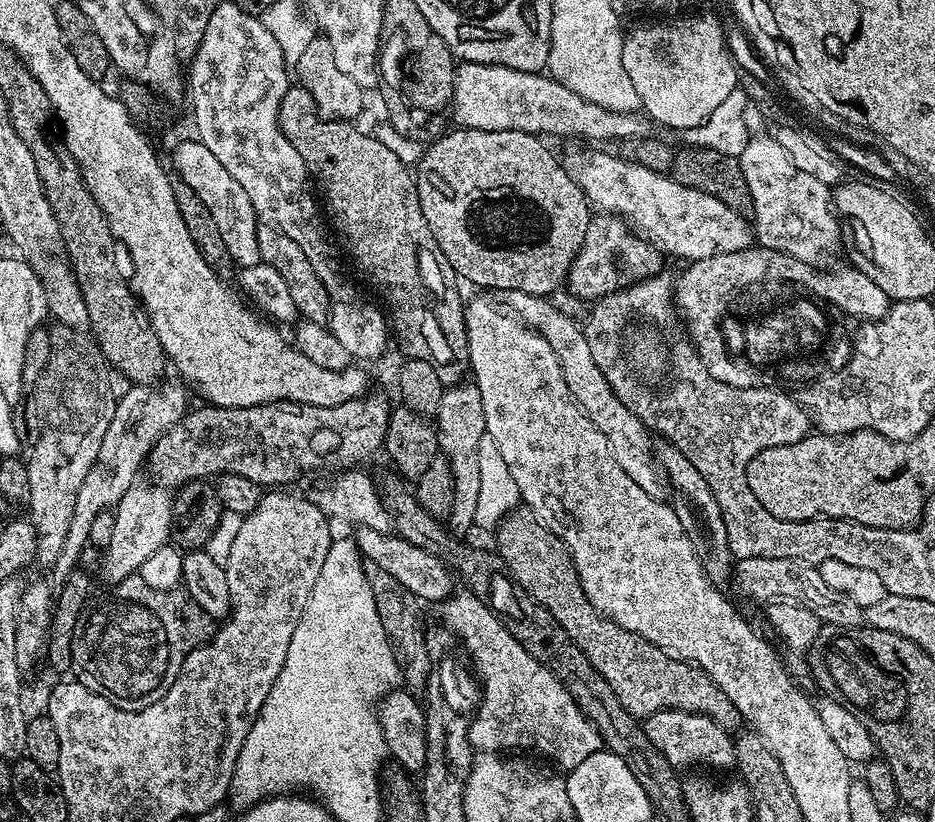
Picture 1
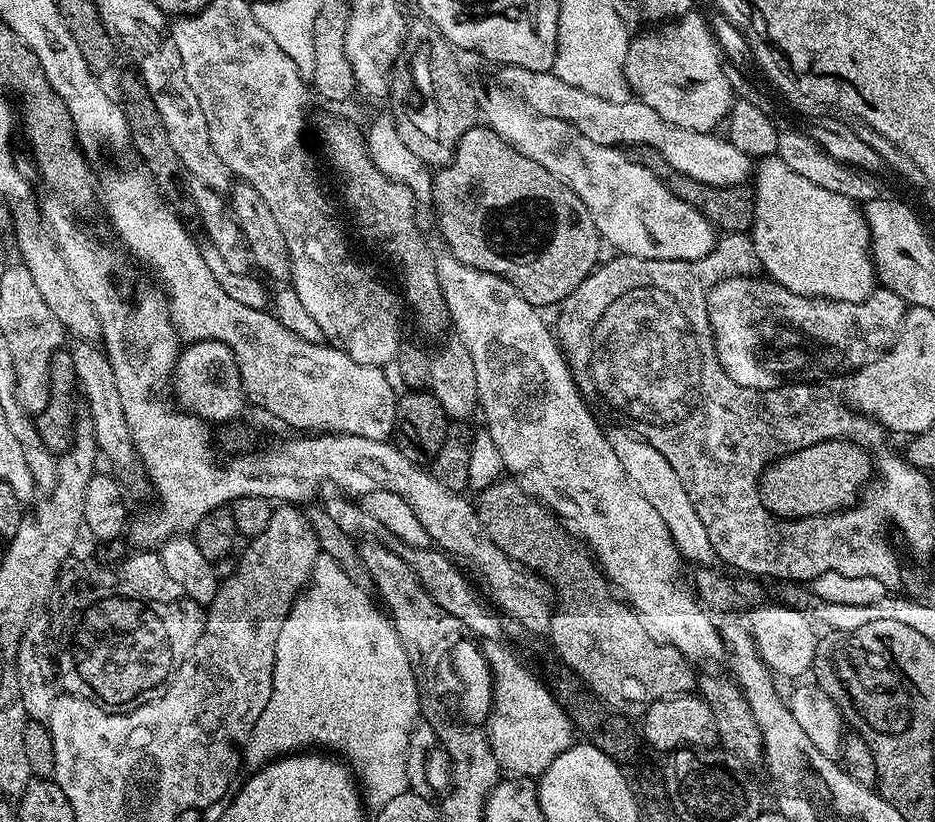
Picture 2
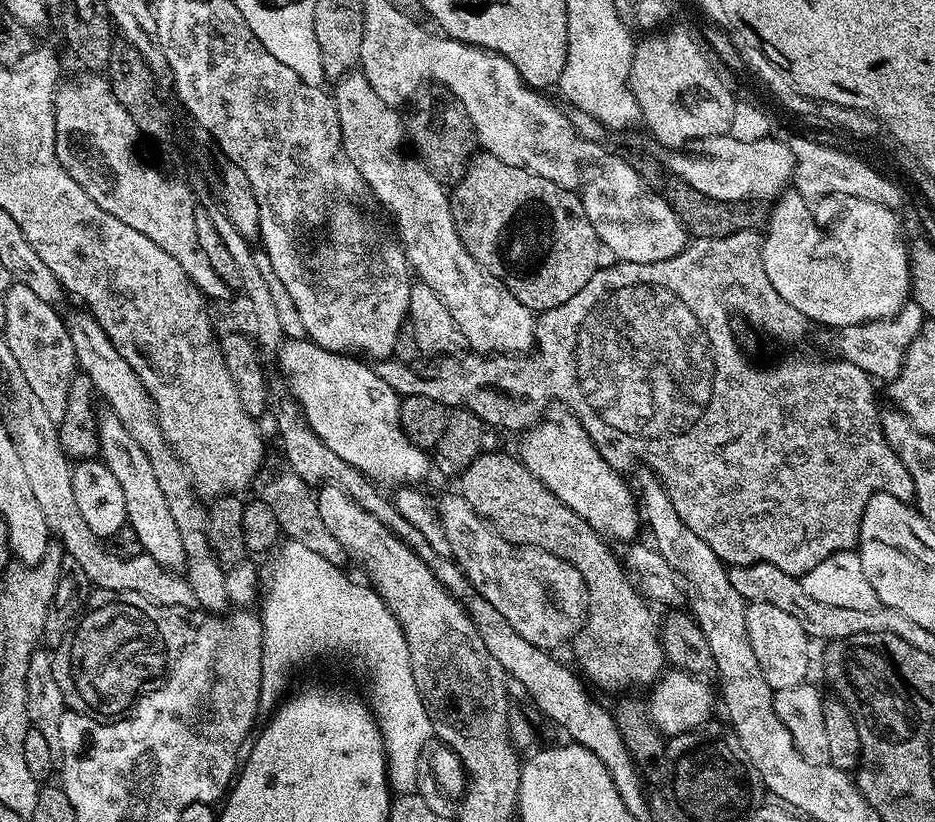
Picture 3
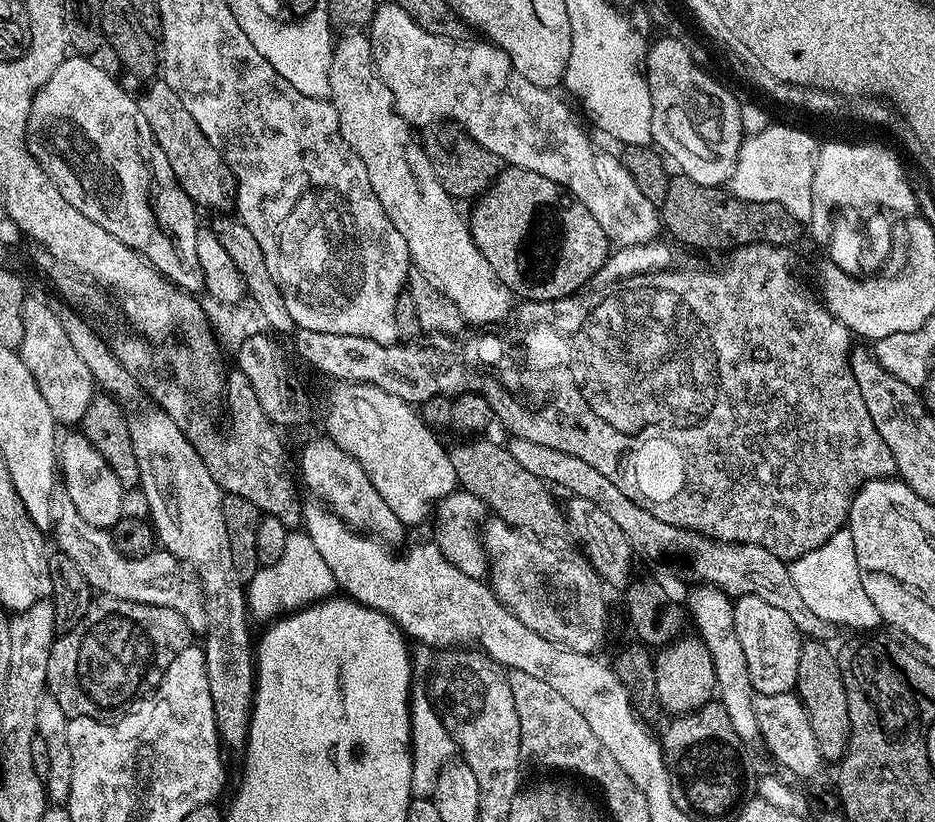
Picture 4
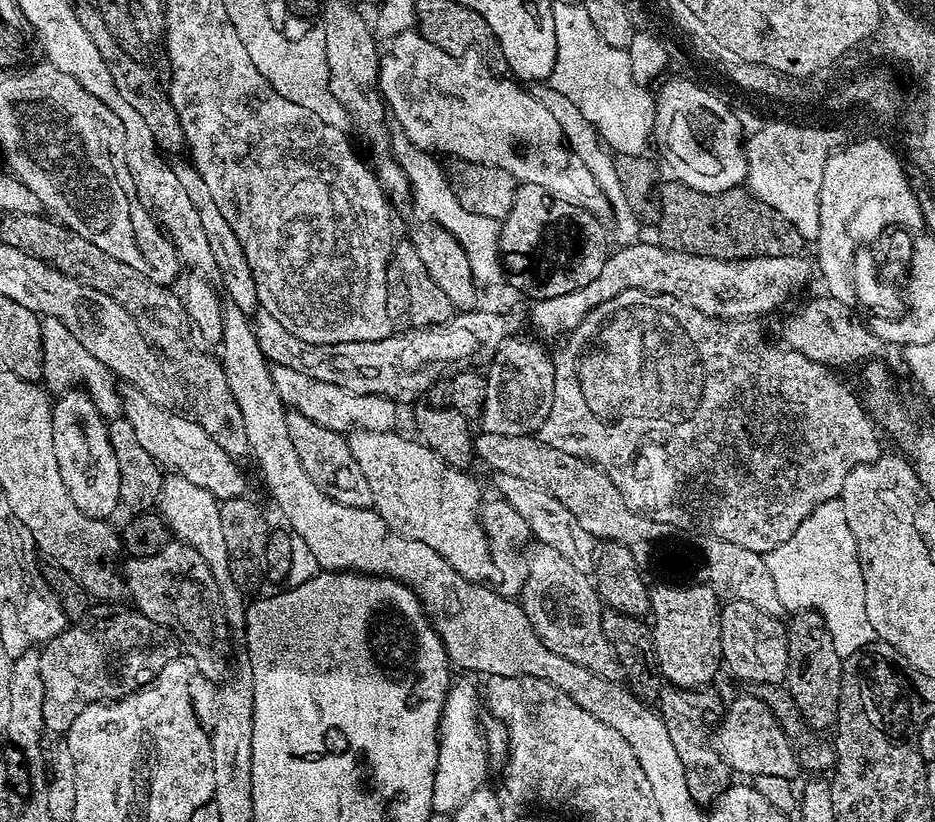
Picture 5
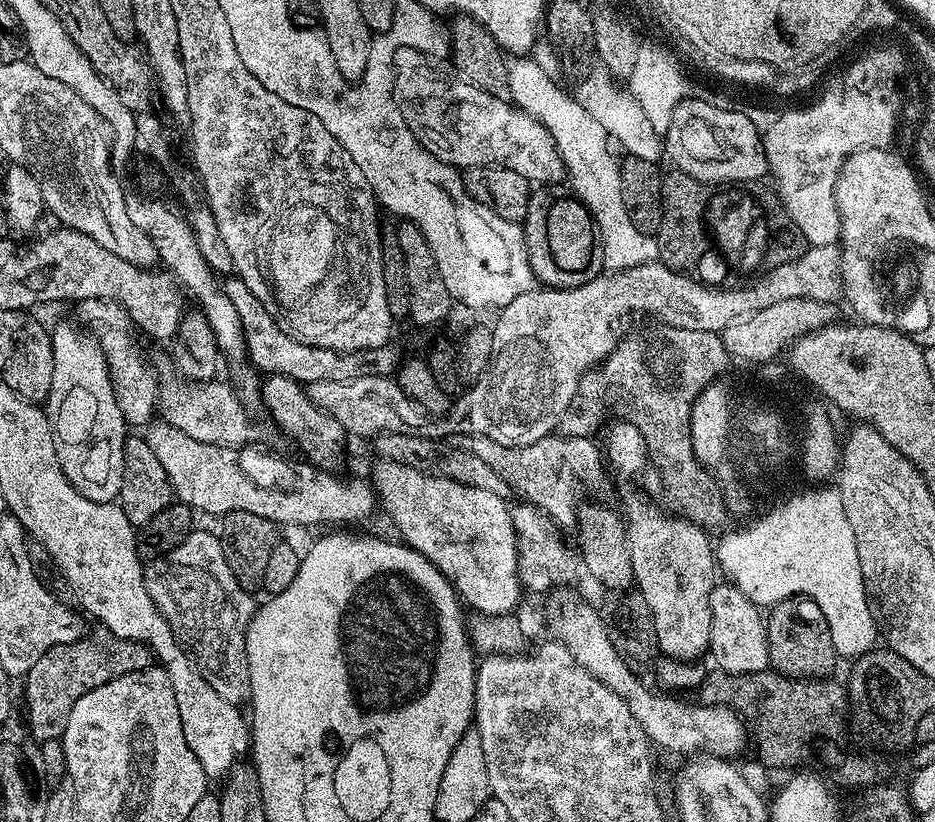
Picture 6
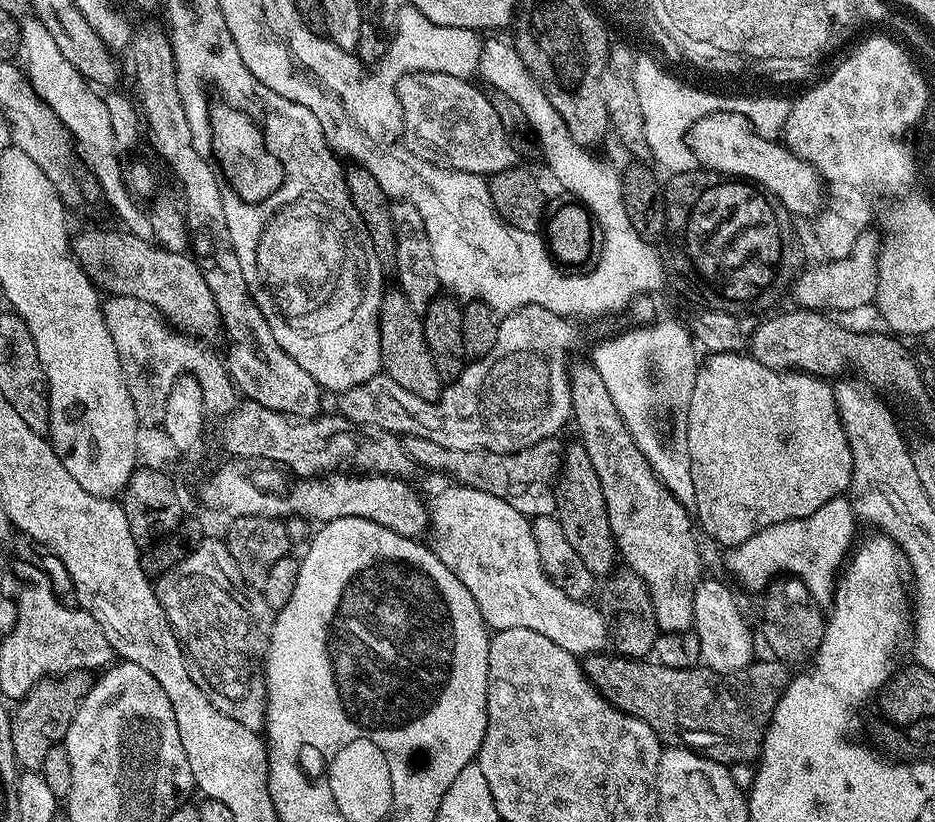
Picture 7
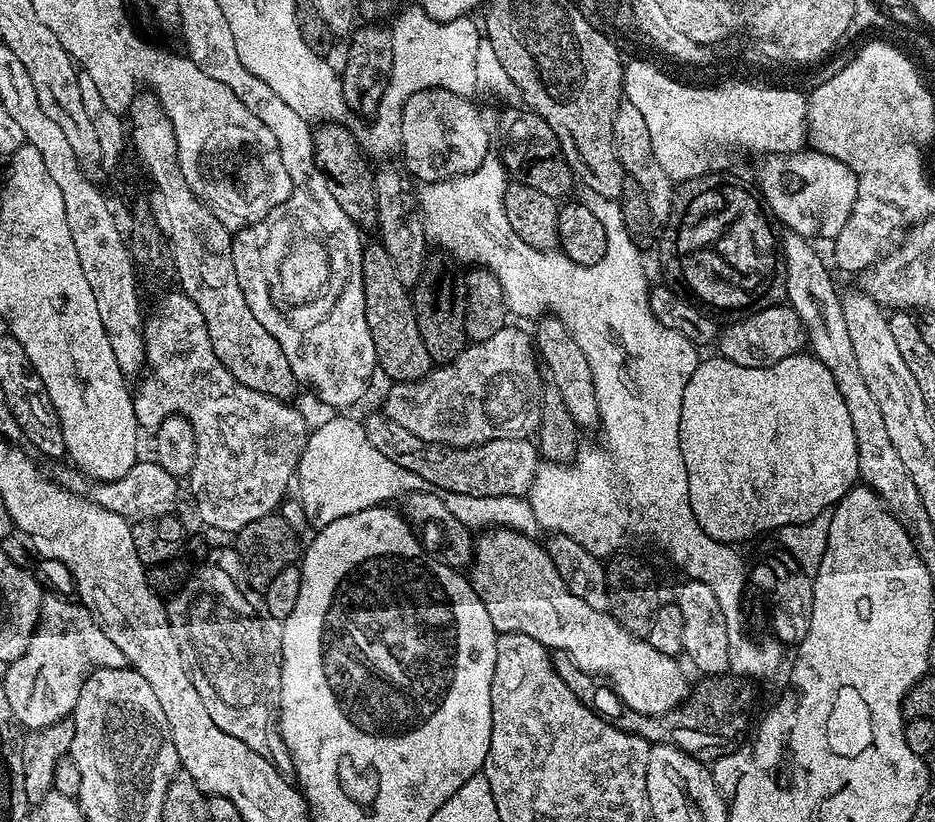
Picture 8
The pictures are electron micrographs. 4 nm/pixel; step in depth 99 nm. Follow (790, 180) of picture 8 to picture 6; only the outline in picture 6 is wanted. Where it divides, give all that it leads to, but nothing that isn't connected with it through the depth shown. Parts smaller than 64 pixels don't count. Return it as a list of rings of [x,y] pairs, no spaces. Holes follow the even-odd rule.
[[[684,100],[674,110],[672,121],[668,127],[662,144],[666,156],[673,160],[675,171],[685,172],[707,184],[738,184],[741,182],[756,182],[759,176],[769,175],[768,163],[762,151],[762,132],[756,129],[756,124],[747,116],[747,111],[731,112],[719,109],[705,101]]]

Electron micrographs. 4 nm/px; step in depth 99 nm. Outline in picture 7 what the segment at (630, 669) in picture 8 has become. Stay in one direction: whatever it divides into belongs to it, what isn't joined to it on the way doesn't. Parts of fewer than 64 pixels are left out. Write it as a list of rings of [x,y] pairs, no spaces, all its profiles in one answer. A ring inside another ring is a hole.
[[[452,486],[445,492],[437,494],[430,500],[430,547],[442,563],[470,590],[474,602],[478,602],[478,610],[482,614],[489,629],[501,632],[525,628],[538,630],[550,638],[550,642],[558,642],[562,650],[572,653],[577,658],[589,654],[600,654],[609,643],[607,623],[600,613],[599,607],[591,603],[570,598],[557,586],[543,570],[539,560],[536,538],[532,533],[533,521],[524,516],[510,502],[502,498],[494,498],[494,494],[486,494],[486,490]]]

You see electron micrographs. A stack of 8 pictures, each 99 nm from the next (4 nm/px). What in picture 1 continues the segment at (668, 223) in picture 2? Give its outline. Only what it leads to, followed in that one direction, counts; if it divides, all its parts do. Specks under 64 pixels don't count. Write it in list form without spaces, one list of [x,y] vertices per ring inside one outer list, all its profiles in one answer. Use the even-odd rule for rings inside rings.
[[[572,152],[562,160],[564,169],[578,182],[584,191],[584,197],[593,209],[604,214],[615,214],[628,221],[629,225],[654,248],[659,248],[665,257],[681,256],[684,262],[710,258],[727,252],[737,252],[746,246],[750,236],[750,224],[726,202],[714,198],[705,192],[686,188],[672,179],[671,175],[646,170],[646,166],[636,163],[631,158],[623,160],[620,156],[611,156],[608,152]]]

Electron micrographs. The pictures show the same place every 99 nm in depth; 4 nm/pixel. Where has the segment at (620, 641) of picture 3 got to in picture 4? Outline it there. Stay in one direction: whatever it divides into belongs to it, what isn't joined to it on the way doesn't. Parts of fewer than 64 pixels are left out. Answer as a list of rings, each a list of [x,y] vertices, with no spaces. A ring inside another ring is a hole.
[[[468,438],[465,444],[456,444],[449,454],[450,470],[461,489],[476,495],[493,517],[505,520],[512,528],[519,528],[537,538],[552,538],[562,528],[561,509],[552,505],[549,485],[528,470],[522,470],[508,453],[507,447],[491,444],[484,438]]]

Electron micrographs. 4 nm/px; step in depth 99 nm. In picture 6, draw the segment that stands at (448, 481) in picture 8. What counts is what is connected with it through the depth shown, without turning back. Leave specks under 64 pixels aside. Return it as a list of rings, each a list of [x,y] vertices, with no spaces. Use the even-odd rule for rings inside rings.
[[[553,434],[521,448],[507,448],[490,438],[478,436],[471,441],[470,448],[471,451],[478,454],[478,458],[482,458],[482,462],[486,462],[489,466],[494,466],[494,470],[498,470],[498,474],[507,482],[509,489],[520,495],[521,501],[536,505],[553,523],[564,527],[575,523],[576,514],[585,492],[598,492],[606,486],[608,468],[601,447],[593,442],[591,437]]]

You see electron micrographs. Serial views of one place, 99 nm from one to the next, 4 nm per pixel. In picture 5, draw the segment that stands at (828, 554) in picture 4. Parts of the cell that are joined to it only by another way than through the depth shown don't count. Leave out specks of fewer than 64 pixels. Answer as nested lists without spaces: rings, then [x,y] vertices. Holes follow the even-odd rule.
[[[839,498],[822,502],[782,546],[767,553],[766,559],[781,604],[788,610],[817,612],[824,619],[830,638],[834,638],[834,650],[838,650],[841,658],[853,656],[877,639],[870,618],[866,618],[866,594],[856,539],[850,534],[846,510]]]

